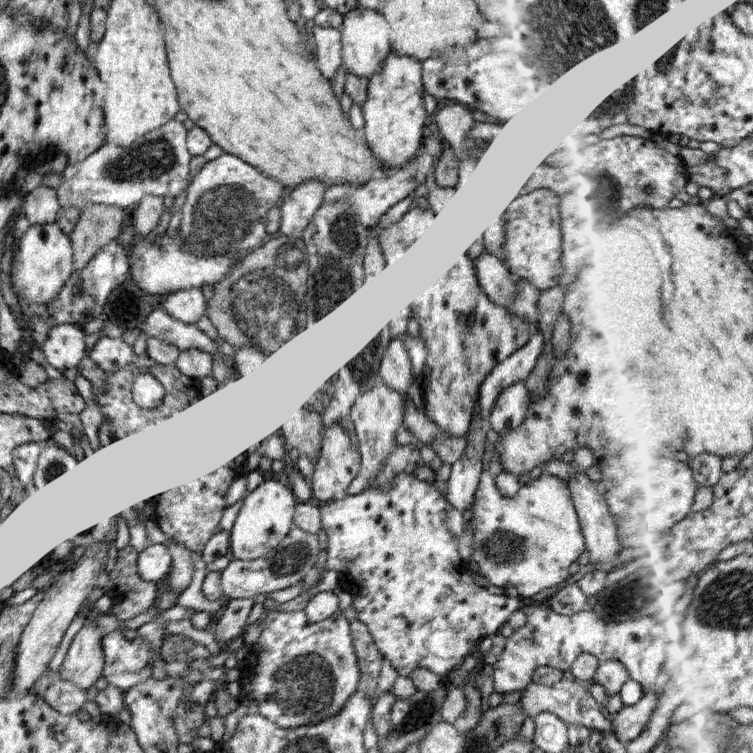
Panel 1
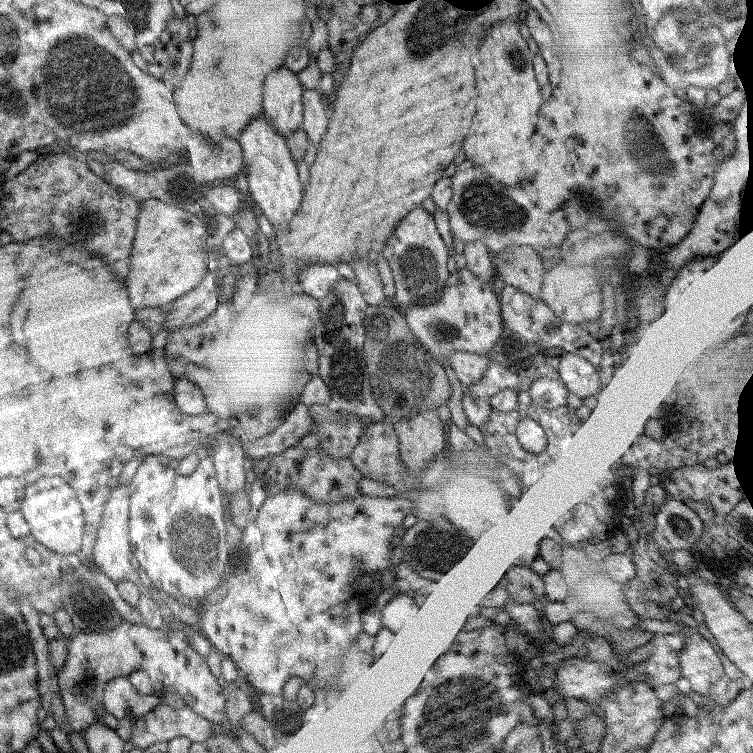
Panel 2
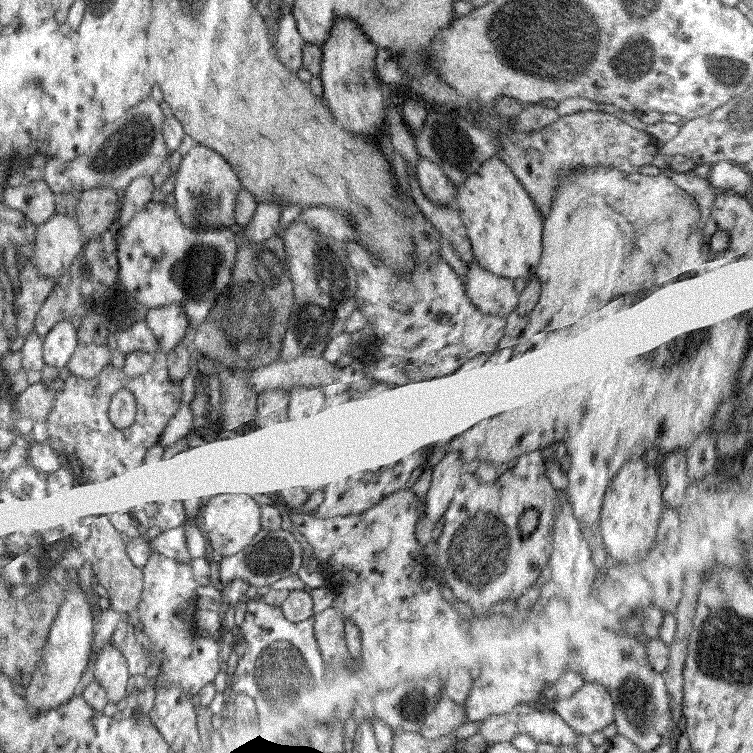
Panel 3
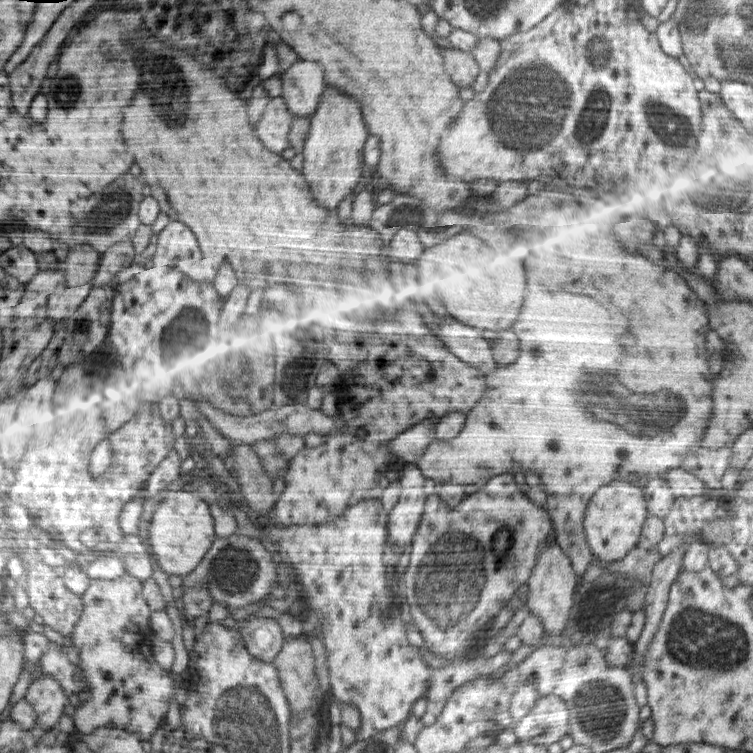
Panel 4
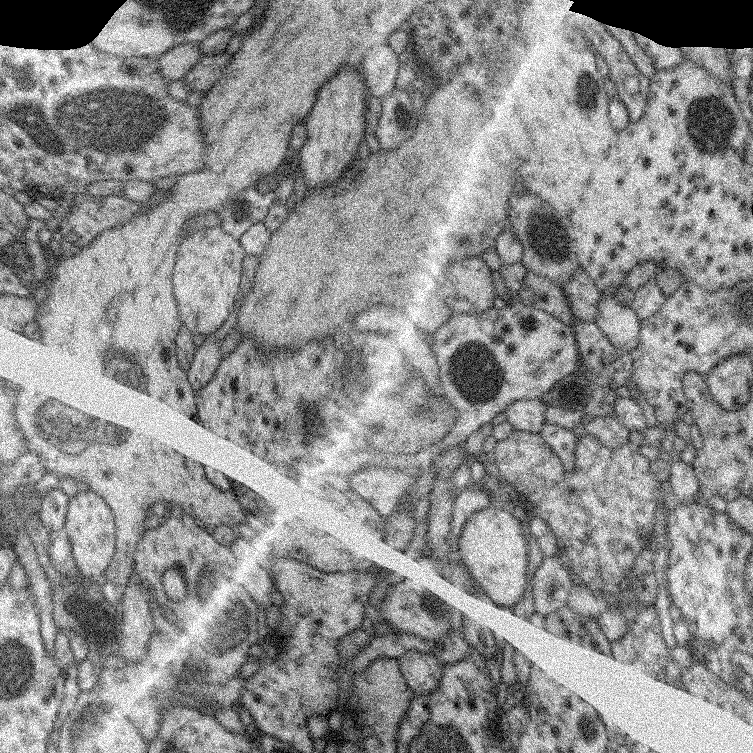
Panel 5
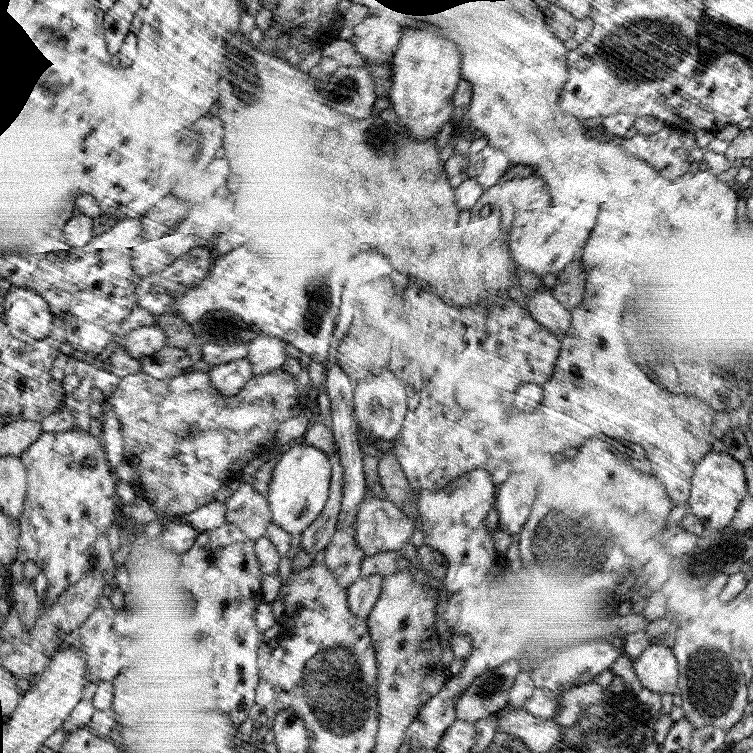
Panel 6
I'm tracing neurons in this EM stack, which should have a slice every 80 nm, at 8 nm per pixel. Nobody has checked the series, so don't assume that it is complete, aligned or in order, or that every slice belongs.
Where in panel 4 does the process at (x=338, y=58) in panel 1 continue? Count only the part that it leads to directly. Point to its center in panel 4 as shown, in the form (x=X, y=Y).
(x=273, y=129)

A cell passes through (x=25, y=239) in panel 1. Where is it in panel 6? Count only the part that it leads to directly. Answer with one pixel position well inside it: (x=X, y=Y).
(x=162, y=246)

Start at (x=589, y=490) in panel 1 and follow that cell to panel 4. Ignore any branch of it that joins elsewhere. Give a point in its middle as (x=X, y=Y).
(x=554, y=585)

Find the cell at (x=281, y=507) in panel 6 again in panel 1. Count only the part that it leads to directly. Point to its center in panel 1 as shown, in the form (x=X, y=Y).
(x=267, y=517)

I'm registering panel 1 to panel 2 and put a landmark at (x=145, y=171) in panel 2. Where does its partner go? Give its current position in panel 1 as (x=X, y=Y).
(x=546, y=166)

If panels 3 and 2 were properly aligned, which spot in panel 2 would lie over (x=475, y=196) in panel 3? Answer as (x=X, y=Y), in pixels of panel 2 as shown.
(x=191, y=226)

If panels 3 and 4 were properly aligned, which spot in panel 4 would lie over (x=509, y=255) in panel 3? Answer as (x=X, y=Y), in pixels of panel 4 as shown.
(x=481, y=305)

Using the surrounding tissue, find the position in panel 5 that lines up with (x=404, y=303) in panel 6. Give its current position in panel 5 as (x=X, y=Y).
(x=337, y=371)

